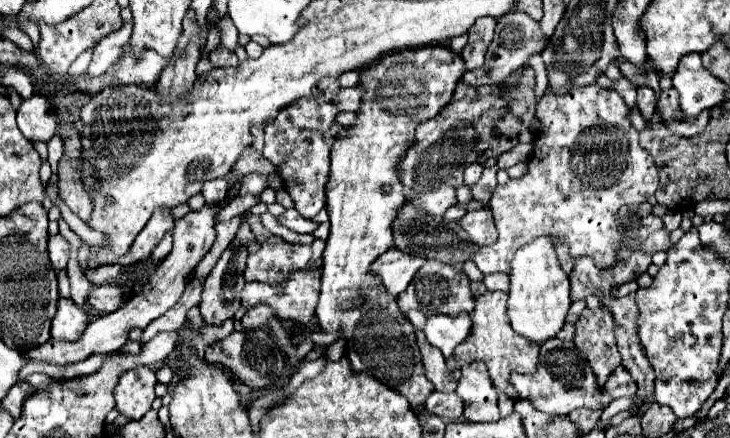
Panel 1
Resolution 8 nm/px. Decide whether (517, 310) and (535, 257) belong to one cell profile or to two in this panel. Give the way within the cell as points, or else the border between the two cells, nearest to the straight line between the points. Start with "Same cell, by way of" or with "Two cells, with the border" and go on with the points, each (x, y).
Same cell, by way of (532, 284)

